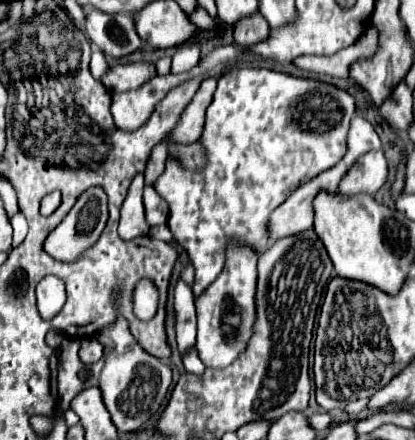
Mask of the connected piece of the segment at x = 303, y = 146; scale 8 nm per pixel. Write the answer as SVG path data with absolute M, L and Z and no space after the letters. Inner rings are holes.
M230 67L218 77L218 87L206 111L206 125L202 133L202 143L206 145L208 153L206 167L200 171L188 171L176 159L168 157L166 171L154 185L158 195L170 207L168 227L174 239L188 251L188 257L194 263L194 297L198 297L220 275L225 264L225 247L228 241L239 240L251 248L269 245L270 213L280 207L288 199L288 195L296 191L302 183L314 179L342 159L342 155L346 153L346 135L352 117L354 97L328 83L300 79L256 67ZM298 89L302 89L302 97L306 95L302 103L298 103Z

